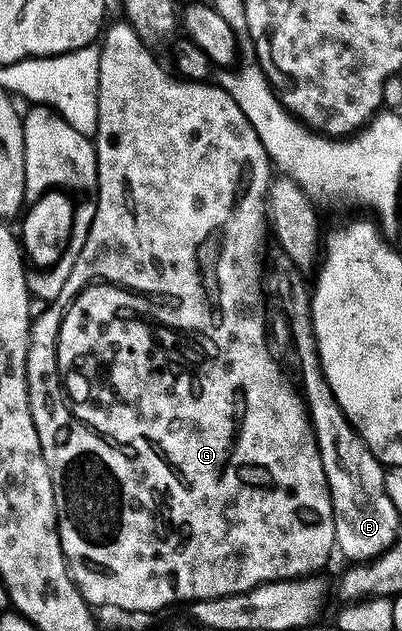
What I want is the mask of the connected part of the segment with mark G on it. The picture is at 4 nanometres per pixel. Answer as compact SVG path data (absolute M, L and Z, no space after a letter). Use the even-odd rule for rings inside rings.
M123 19L117 21L117 25L109 24L103 30L102 40L98 45L100 121L96 124L94 138L98 167L94 194L96 202L94 219L90 223L86 243L82 251L78 251L78 259L74 267L70 267L70 279L62 283L62 291L58 291L56 298L47 302L43 306L44 310L40 314L37 312L32 318L28 331L26 379L34 427L42 443L42 455L50 471L50 483L54 487L56 530L60 533L64 562L68 565L68 576L89 606L109 605L112 609L148 613L151 609L164 609L175 601L184 601L183 603L205 601L250 591L254 587L265 585L267 581L286 581L315 574L327 563L328 556L331 553L333 555L336 541L331 491L327 487L326 474L322 467L316 432L312 429L308 406L305 404L301 390L288 382L287 375L280 370L279 363L272 358L272 353L268 350L268 347L270 348L269 326L266 324L266 318L264 319L264 305L260 302L260 260L262 262L265 260L264 240L267 237L269 240L270 237L268 186L274 180L274 166L268 159L266 147L262 147L262 139L258 139L258 131L250 127L250 119L246 119L242 107L238 107L236 100L223 87L216 83L210 85L207 80L181 79L167 69L168 74L156 62L155 55L148 53L149 46L141 41L132 26ZM95 277L100 281L113 281L116 285L88 285L76 297L76 292ZM171 293L176 293L178 297L202 297L200 293L222 293L222 319L218 321L216 327L214 323L206 323L210 327L206 335L210 341L214 341L210 345L222 347L222 359L182 359L182 353L176 347L178 327L168 325L168 313L160 313L160 300ZM96 325L100 325L100 329L112 329L112 337L124 337L124 333L128 333L128 337L136 337L136 341L132 341L132 349L128 349L128 357L120 357L120 361L112 357L112 369L108 369L108 357L100 357L100 353L84 353L84 369L80 369L80 353L72 353L72 345L68 345L68 353L64 353L64 337L58 337L59 330L63 333L76 333L76 329L96 329ZM58 367L66 367L68 389L72 389L72 397L76 400L76 410L80 412L80 417L84 417L84 421L92 421L96 429L107 431L114 439L114 448L108 449L108 445L100 445L100 441L96 441L92 433L84 433L84 429L80 429L80 425L76 425L76 421L68 417L68 409L64 409L64 401L60 401L60 389L56 389ZM108 377L112 377L116 385L100 385L100 381L108 381Z

